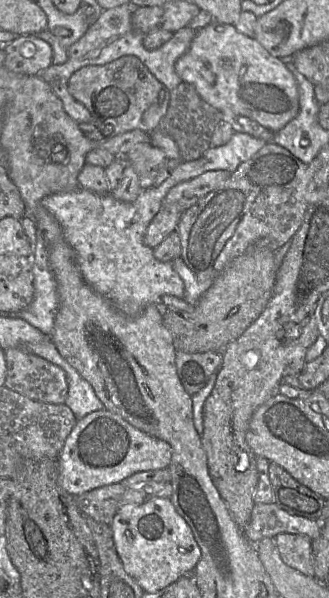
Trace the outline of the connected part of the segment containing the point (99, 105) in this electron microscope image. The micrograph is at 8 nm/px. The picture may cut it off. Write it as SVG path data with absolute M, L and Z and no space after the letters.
M123 56L105 65L85 66L68 80L71 95L82 103L95 121L111 124L114 134L139 129L147 133L156 130L170 103L167 89L135 56Z

